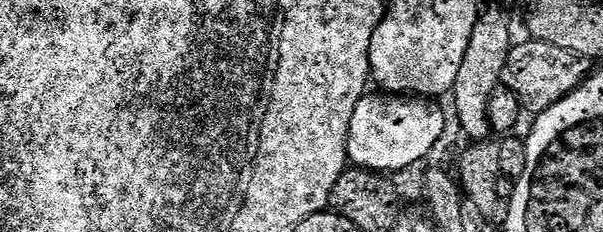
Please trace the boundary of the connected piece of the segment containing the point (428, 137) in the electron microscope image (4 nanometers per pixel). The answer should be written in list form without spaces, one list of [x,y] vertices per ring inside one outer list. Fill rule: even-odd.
[[[364,94],[353,109],[347,134],[347,158],[356,168],[365,171],[392,173],[403,171],[414,163],[419,163],[439,143],[447,119],[438,107],[438,102],[423,97],[406,95]]]

